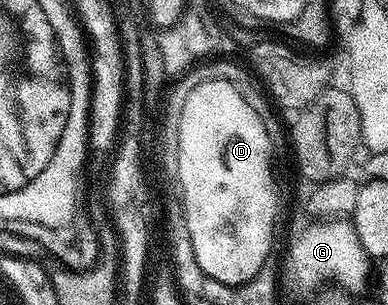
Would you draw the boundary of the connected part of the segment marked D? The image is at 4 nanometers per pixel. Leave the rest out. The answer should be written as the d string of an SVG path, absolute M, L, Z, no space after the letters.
M210 80L206 84L201 84L192 93L192 99L184 106L184 131L180 135L182 136L182 154L178 154L178 176L181 184L181 200L184 202L186 227L189 228L190 243L193 245L198 268L206 276L210 276L222 284L241 286L241 284L250 281L254 276L258 276L258 272L264 266L264 262L273 253L272 233L275 232L276 226L278 226L278 219L272 215L272 191L278 185L274 180L268 182L268 160L274 154L274 150L268 147L271 142L270 136L266 136L266 128L262 124L258 112L254 112L254 108L250 108L250 104L246 104L242 100L242 95L239 94L238 88L234 88L234 84L230 84L226 80Z

